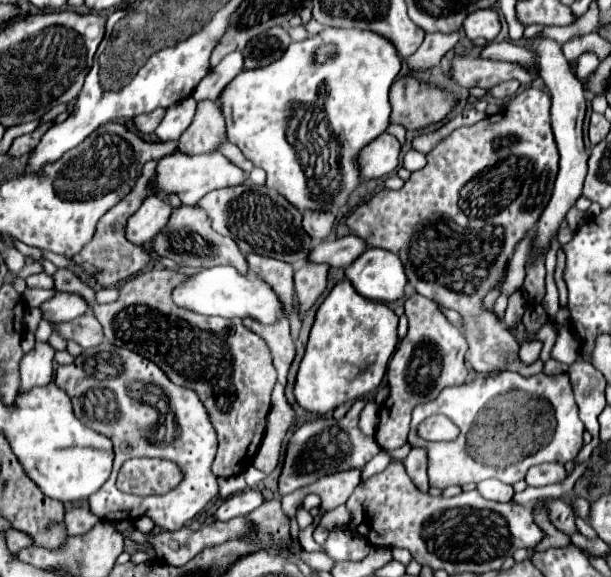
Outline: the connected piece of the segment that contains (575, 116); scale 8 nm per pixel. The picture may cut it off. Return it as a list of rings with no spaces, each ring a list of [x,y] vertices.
[[[538,34],[536,54],[538,54],[540,78],[544,80],[544,84],[550,90],[550,96],[552,96],[552,130],[554,130],[558,152],[560,152],[560,172],[558,172],[558,178],[556,178],[556,184],[554,184],[554,192],[552,192],[552,198],[550,198],[546,210],[542,212],[538,228],[536,228],[534,244],[536,244],[536,250],[540,250],[540,248],[548,248],[550,238],[558,232],[560,222],[564,220],[566,212],[582,196],[588,152],[586,152],[584,140],[582,140],[582,122],[584,122],[584,112],[586,112],[586,92],[584,92],[582,84],[576,80],[574,72],[570,70],[570,62],[564,58],[562,44],[558,44],[556,40],[550,40],[550,38],[542,38]]]

